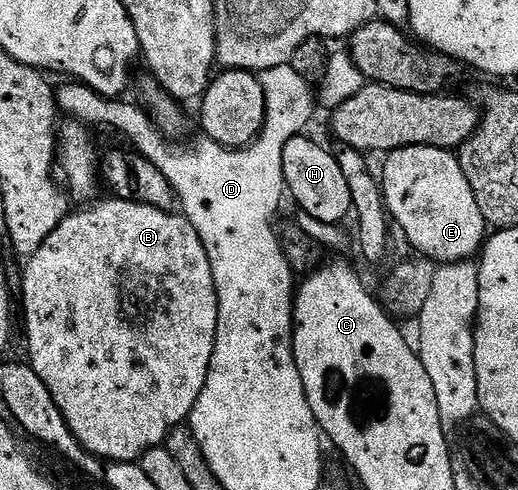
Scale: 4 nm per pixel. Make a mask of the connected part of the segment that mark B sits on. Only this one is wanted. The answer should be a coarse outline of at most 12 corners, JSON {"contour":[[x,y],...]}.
{"contour":[[115,196],[24,270],[70,432],[139,463],[218,332],[183,213]]}

